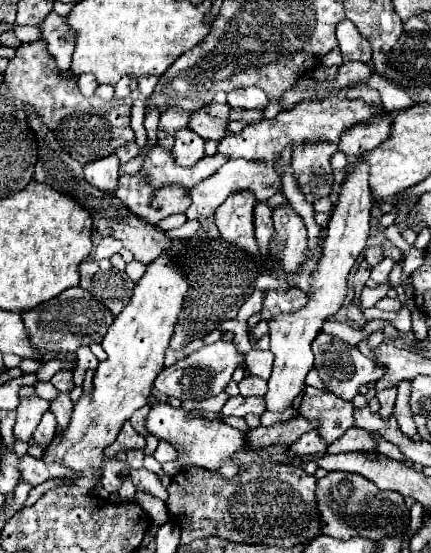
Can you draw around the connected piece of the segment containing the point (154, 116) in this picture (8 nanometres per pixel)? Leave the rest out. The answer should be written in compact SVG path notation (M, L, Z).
M152 110L152 112L146 112L146 120L144 120L144 126L146 126L146 132L148 132L148 144L154 144L158 142L158 122L160 122L160 112Z

